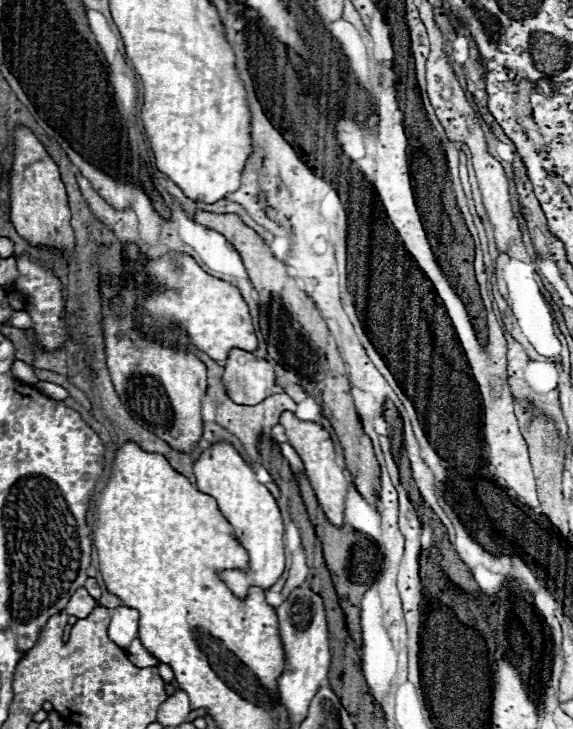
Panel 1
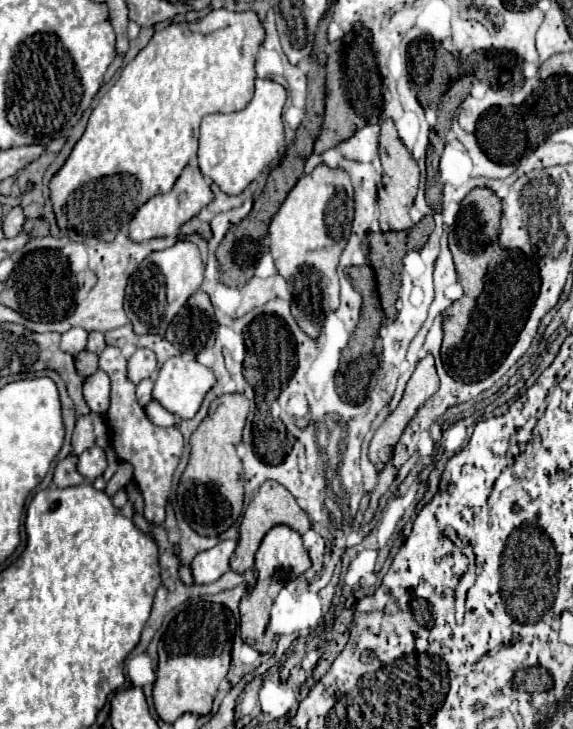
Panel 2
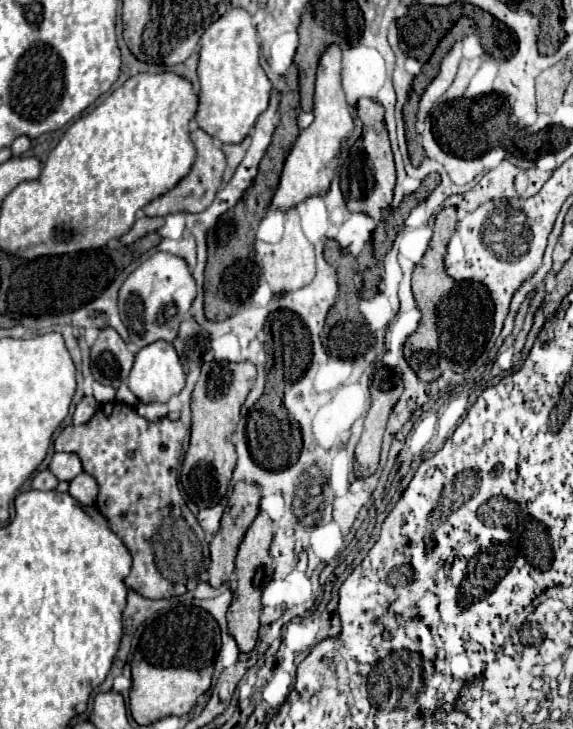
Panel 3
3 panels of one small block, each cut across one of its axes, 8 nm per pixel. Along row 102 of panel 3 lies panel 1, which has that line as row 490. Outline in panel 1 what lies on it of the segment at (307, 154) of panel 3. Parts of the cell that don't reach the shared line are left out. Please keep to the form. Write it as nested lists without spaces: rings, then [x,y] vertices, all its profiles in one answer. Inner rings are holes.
[[[284,412],[280,416],[280,424],[284,426],[286,432],[286,440],[288,444],[296,450],[296,454],[302,458],[304,468],[306,468],[306,476],[316,492],[316,498],[326,514],[326,518],[340,528],[344,524],[344,500],[346,500],[346,492],[348,492],[348,482],[342,474],[342,468],[338,468],[336,458],[334,458],[334,444],[330,440],[330,434],[314,422],[302,422],[298,420],[292,412]]]

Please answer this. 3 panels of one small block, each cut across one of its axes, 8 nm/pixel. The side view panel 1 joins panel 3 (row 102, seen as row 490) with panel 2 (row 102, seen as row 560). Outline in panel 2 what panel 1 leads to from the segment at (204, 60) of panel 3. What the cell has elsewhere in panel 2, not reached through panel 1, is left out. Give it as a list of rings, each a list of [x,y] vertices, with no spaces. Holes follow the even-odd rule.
[[[258,78],[256,94],[244,110],[230,114],[216,112],[202,118],[198,168],[206,178],[218,184],[218,188],[224,194],[228,196],[240,194],[280,154],[280,148],[284,146],[284,126],[282,126],[284,102],[286,102],[286,90],[280,84]]]

